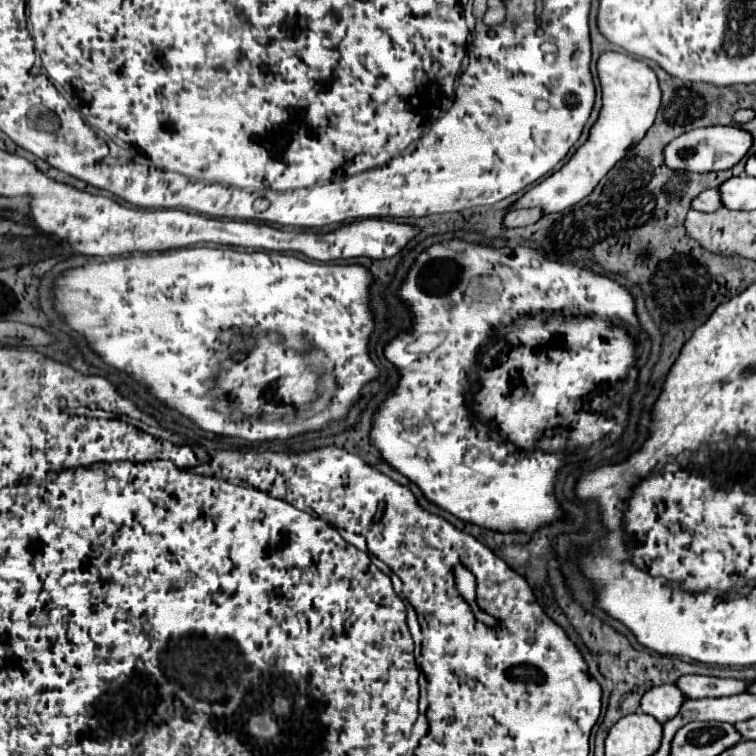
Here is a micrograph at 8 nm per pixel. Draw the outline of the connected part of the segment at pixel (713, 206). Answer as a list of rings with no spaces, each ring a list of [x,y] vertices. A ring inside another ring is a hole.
[[[707,189],[693,201],[693,209],[697,211],[717,211],[721,207],[721,193],[717,189]]]

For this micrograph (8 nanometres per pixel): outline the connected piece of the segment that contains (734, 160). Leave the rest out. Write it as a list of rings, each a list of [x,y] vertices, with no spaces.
[[[705,127],[697,131],[689,131],[669,147],[665,147],[665,163],[667,167],[675,167],[679,171],[695,171],[695,173],[705,173],[705,171],[725,171],[735,167],[751,149],[753,145],[753,135],[741,127]]]

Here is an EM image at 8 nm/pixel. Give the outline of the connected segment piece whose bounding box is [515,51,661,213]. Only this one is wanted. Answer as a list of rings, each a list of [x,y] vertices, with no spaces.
[[[603,53],[597,61],[597,73],[603,87],[603,107],[597,123],[591,127],[589,139],[575,151],[575,155],[545,181],[529,189],[515,207],[543,207],[545,213],[555,213],[583,201],[593,193],[597,183],[619,163],[631,147],[635,147],[653,125],[661,107],[661,87],[655,71],[625,53]]]

